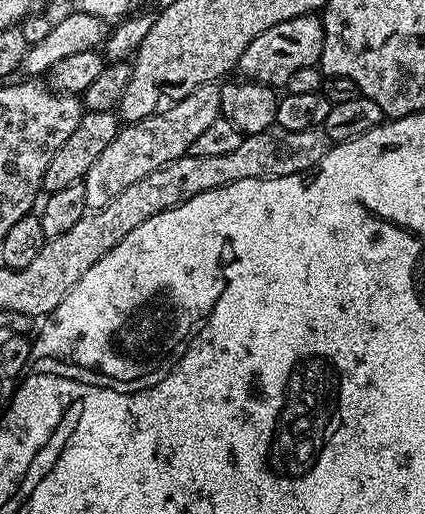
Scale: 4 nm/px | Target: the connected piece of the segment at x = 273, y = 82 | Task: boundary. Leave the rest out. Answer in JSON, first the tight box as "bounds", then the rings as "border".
{"bounds":[238,16,323,88],"border":[[[304,16],[285,20],[257,36],[249,48],[239,58],[238,73],[244,79],[259,82],[263,86],[272,88],[286,87],[289,76],[297,72],[302,66],[314,66],[319,61],[319,54],[323,50],[323,24],[318,17]]]}

